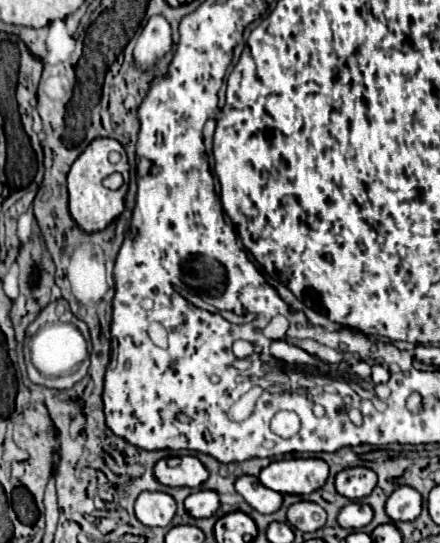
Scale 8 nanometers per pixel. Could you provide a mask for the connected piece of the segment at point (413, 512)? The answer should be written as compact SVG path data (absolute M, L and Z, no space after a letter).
M398 486L386 500L386 514L392 520L416 520L420 514L422 496L412 486Z

